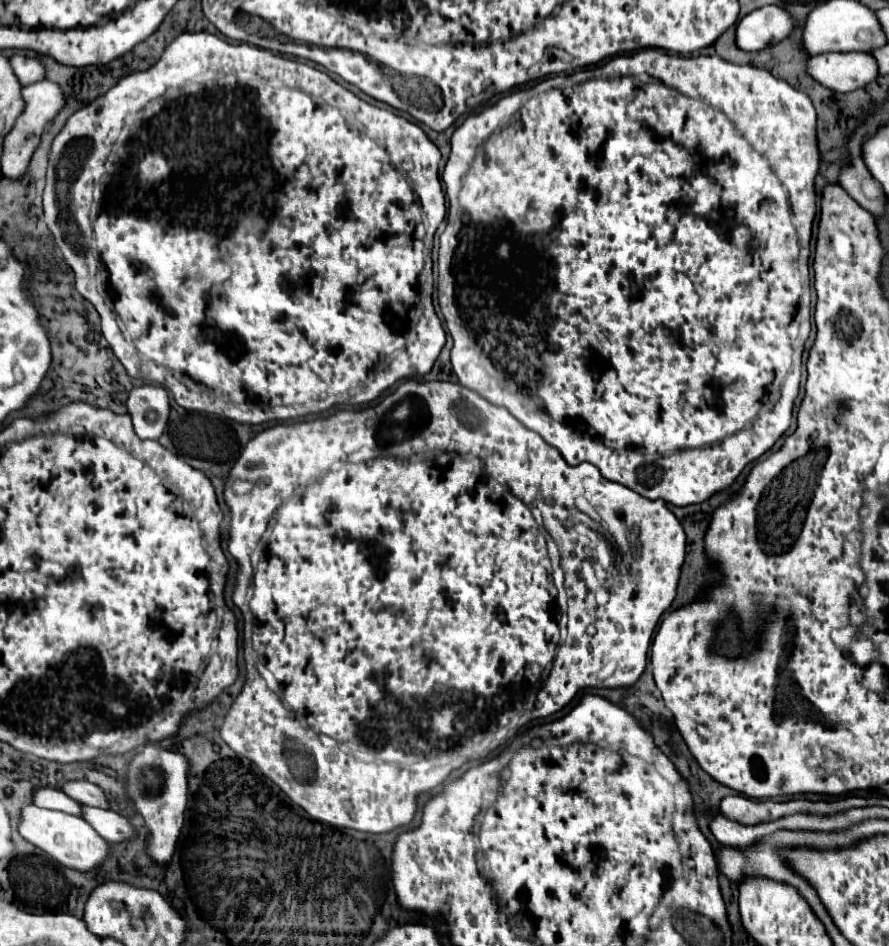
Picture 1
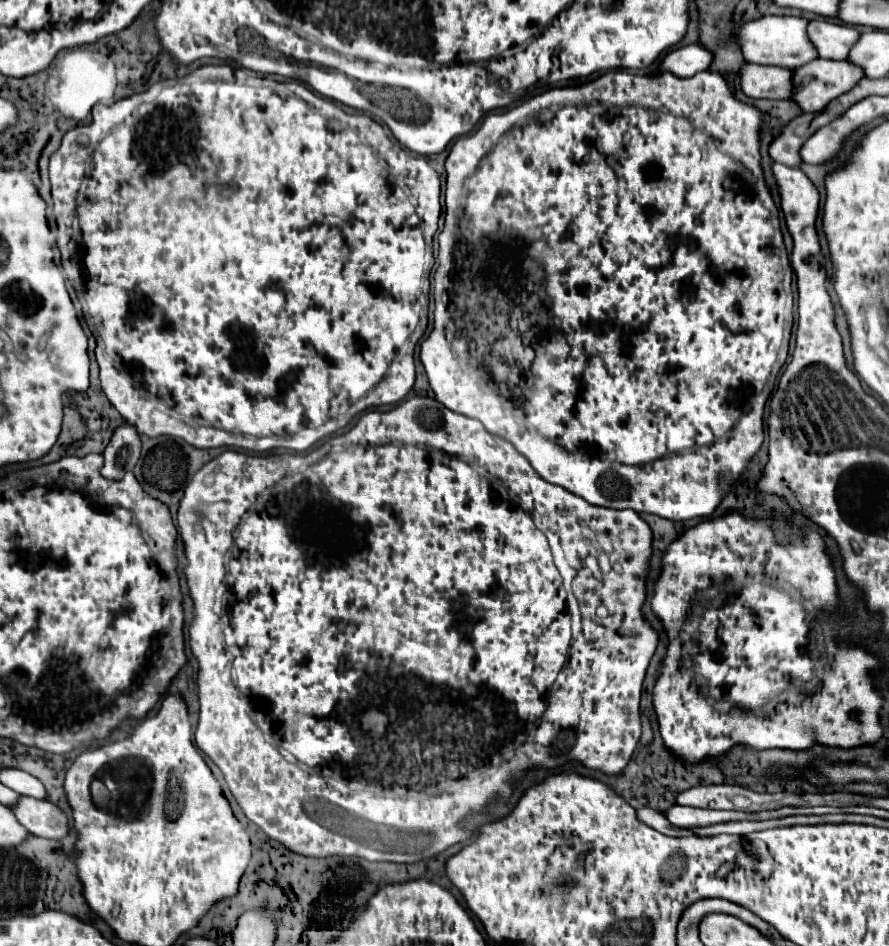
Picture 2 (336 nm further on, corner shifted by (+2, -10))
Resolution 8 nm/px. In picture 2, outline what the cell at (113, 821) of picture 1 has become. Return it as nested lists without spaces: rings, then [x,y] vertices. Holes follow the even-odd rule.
[[[21,796],[15,806],[11,806],[17,822],[23,824],[31,834],[41,838],[59,840],[69,832],[65,814],[47,800],[35,800],[29,796]]]

